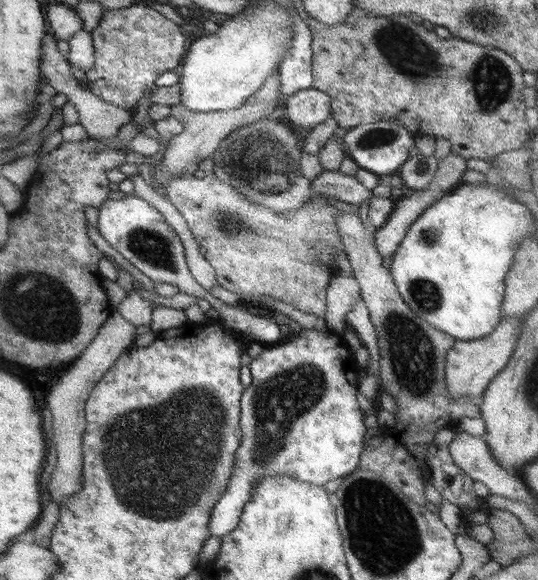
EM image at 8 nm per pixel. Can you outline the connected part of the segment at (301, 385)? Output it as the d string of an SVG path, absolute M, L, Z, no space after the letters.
M301 328L298 335L291 336L285 343L265 346L261 354L249 362L251 383L245 388L241 398L241 446L237 449L236 465L229 476L228 488L213 505L208 520L208 536L221 538L232 532L239 524L244 502L250 501L252 486L263 476L289 476L299 482L325 483L353 472L363 450L363 414L355 402L357 374L353 354L347 350L343 340L332 331L317 332Z

